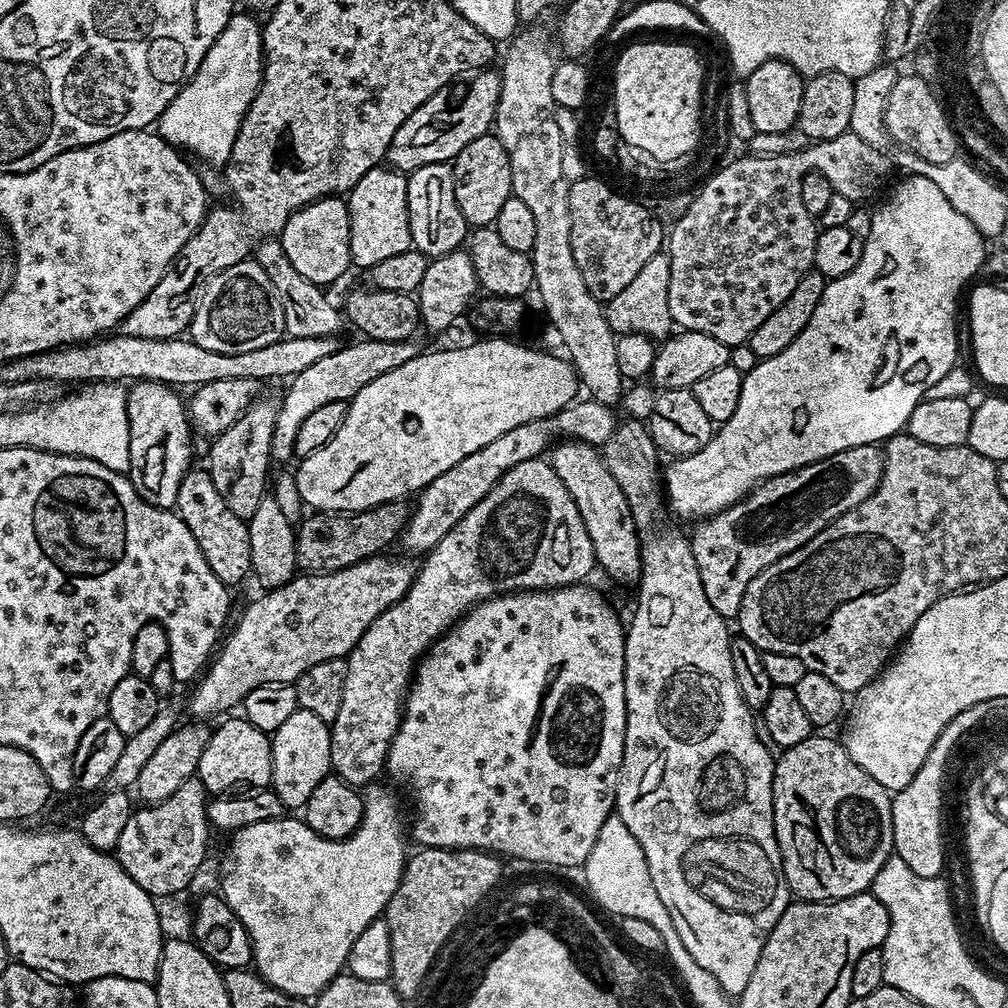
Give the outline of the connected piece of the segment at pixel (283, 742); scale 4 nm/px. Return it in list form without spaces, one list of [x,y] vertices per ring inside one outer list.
[[[297,707],[296,712],[290,714],[290,718],[286,718],[286,722],[282,722],[282,726],[278,726],[276,732],[271,733],[272,783],[270,788],[276,793],[276,797],[284,803],[285,809],[303,809],[310,794],[314,794],[314,786],[318,786],[318,782],[322,782],[322,778],[326,778],[332,772],[332,763],[330,762],[331,737],[332,730],[329,721],[318,718],[318,714],[310,714],[310,710],[301,707]]]

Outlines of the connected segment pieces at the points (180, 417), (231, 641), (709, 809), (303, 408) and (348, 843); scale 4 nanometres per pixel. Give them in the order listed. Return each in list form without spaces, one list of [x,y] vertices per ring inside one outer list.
[[[142,380],[127,389],[128,467],[126,475],[140,499],[155,508],[175,509],[178,486],[193,467],[192,436],[185,401],[175,387]]]
[[[388,555],[371,556],[337,572],[297,574],[281,588],[274,588],[260,594],[264,596],[258,597],[241,614],[236,629],[229,634],[225,644],[223,641],[219,645],[214,659],[199,677],[200,685],[192,692],[192,704],[190,700],[190,712],[192,708],[193,714],[196,715],[193,717],[200,722],[207,721],[209,719],[207,716],[228,712],[235,704],[236,707],[243,705],[244,696],[258,686],[290,684],[295,682],[303,672],[310,670],[310,666],[318,666],[318,662],[347,657],[360,641],[365,630],[372,625],[374,618],[378,618],[378,614],[382,614],[391,604],[398,602],[406,594],[412,579],[416,576],[414,564]]]
[[[636,420],[617,423],[612,437],[602,445],[604,465],[614,474],[614,482],[626,494],[626,502],[630,502],[632,517],[636,523],[636,530],[640,538],[640,579],[638,587],[640,593],[636,596],[637,608],[632,612],[632,621],[629,619],[624,633],[626,646],[626,666],[624,667],[624,685],[626,686],[626,742],[624,743],[624,757],[620,767],[620,777],[616,783],[615,815],[626,822],[626,830],[638,838],[642,846],[642,854],[646,854],[646,866],[650,866],[650,878],[654,882],[654,890],[658,890],[658,898],[662,898],[662,906],[670,914],[674,922],[674,930],[678,930],[678,938],[682,938],[682,946],[690,950],[690,958],[702,966],[710,974],[714,974],[716,985],[727,996],[740,997],[746,990],[746,982],[750,982],[750,974],[754,974],[754,966],[758,966],[758,958],[762,954],[762,946],[766,946],[766,938],[774,930],[778,918],[788,909],[790,893],[784,863],[780,857],[780,847],[776,841],[776,827],[774,826],[774,806],[772,805],[772,783],[776,766],[774,756],[768,753],[769,745],[756,737],[758,724],[752,721],[753,709],[746,706],[742,694],[738,690],[738,678],[734,678],[734,662],[730,662],[729,621],[710,606],[710,598],[706,598],[706,590],[702,586],[702,578],[698,574],[698,562],[694,562],[692,546],[687,535],[684,536],[676,528],[660,521],[660,511],[665,511],[666,500],[662,495],[662,464],[656,461],[658,449],[652,443],[652,435],[647,427]]]
[[[360,338],[357,344],[349,348],[337,347],[334,354],[326,354],[326,358],[318,358],[318,362],[306,366],[297,376],[287,381],[288,389],[284,392],[284,401],[279,401],[274,418],[274,434],[270,438],[271,463],[284,466],[288,459],[293,459],[294,438],[298,438],[298,426],[306,422],[309,414],[314,414],[322,406],[330,402],[347,402],[362,390],[362,386],[370,386],[374,378],[382,378],[382,374],[390,374],[390,370],[398,370],[402,362],[410,362],[410,358],[420,355],[421,345],[411,340],[370,340]]]
[[[372,786],[363,793],[364,797],[364,817],[362,822],[358,826],[358,830],[354,834],[350,834],[344,840],[327,840],[322,838],[318,834],[314,834],[314,830],[310,830],[310,826],[304,823],[303,819],[296,818],[296,820],[288,820],[289,818],[281,818],[278,820],[267,820],[266,822],[254,822],[250,826],[245,828],[239,828],[237,832],[231,833],[230,839],[232,840],[228,844],[228,849],[224,852],[224,861],[220,864],[220,888],[219,891],[222,893],[224,900],[230,906],[230,910],[234,915],[242,922],[242,926],[246,926],[246,930],[250,936],[250,942],[252,943],[252,964],[254,965],[255,971],[259,976],[266,981],[270,986],[274,986],[278,990],[282,990],[287,996],[294,996],[297,998],[315,998],[319,996],[320,991],[334,979],[335,976],[341,975],[342,969],[348,963],[348,955],[350,954],[350,946],[352,945],[352,940],[358,938],[358,934],[362,934],[362,930],[366,930],[366,926],[370,926],[370,922],[381,919],[384,907],[390,902],[390,898],[394,894],[394,890],[398,890],[398,882],[402,878],[404,873],[404,861],[406,859],[406,851],[404,852],[404,836],[406,840],[406,824],[400,821],[400,804],[396,801],[397,793],[393,791],[391,787],[388,788],[376,788],[377,786]]]

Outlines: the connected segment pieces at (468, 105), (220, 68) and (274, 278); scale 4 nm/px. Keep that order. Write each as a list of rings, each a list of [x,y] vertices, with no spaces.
[[[481,70],[471,77],[468,85],[456,82],[447,88],[438,90],[402,126],[388,147],[387,163],[397,172],[410,174],[422,166],[447,164],[455,161],[456,155],[474,138],[489,135],[496,122],[496,107],[500,101],[500,72]]]
[[[233,14],[230,17],[214,46],[210,46],[206,58],[202,58],[196,73],[181,88],[170,106],[166,106],[158,121],[159,135],[169,144],[219,170],[228,163],[240,123],[260,89],[262,24],[255,15],[243,15]]]
[[[268,238],[261,241],[254,252],[254,260],[266,272],[268,280],[275,292],[283,312],[285,333],[292,337],[324,337],[336,334],[342,324],[342,316],[324,296],[325,292],[319,285],[302,278],[302,274],[294,269],[285,251],[277,239]]]

